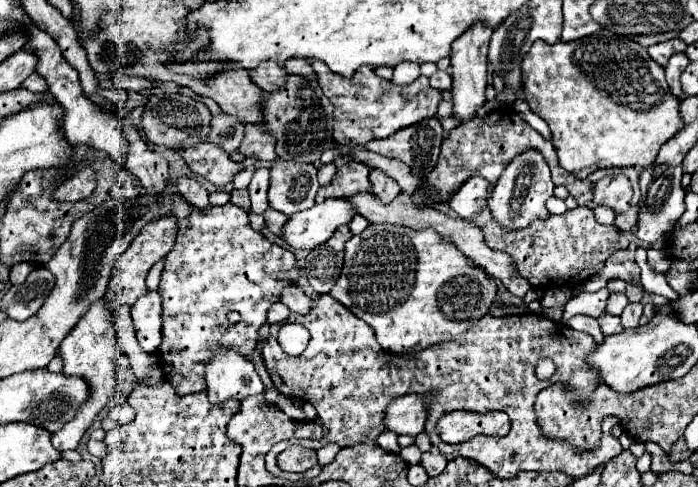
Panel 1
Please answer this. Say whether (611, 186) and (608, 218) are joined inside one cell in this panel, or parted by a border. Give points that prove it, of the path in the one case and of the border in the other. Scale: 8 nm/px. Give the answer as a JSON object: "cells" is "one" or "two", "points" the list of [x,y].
{"cells":"two","points":[[592,201],[598,205],[608,206],[609,208],[613,209],[616,213]]}

